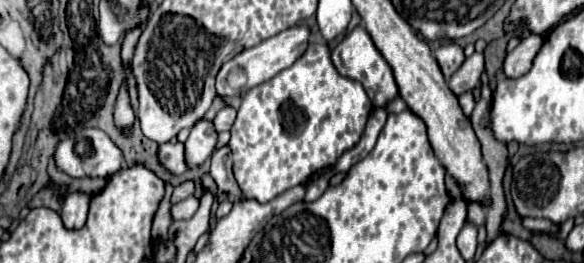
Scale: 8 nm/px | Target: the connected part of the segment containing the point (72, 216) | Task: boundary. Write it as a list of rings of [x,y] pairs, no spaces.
[[[73,191],[67,195],[63,209],[61,209],[61,217],[65,221],[65,227],[69,229],[81,229],[81,225],[85,225],[87,219],[87,211],[89,211],[89,201],[91,197],[83,191]]]

